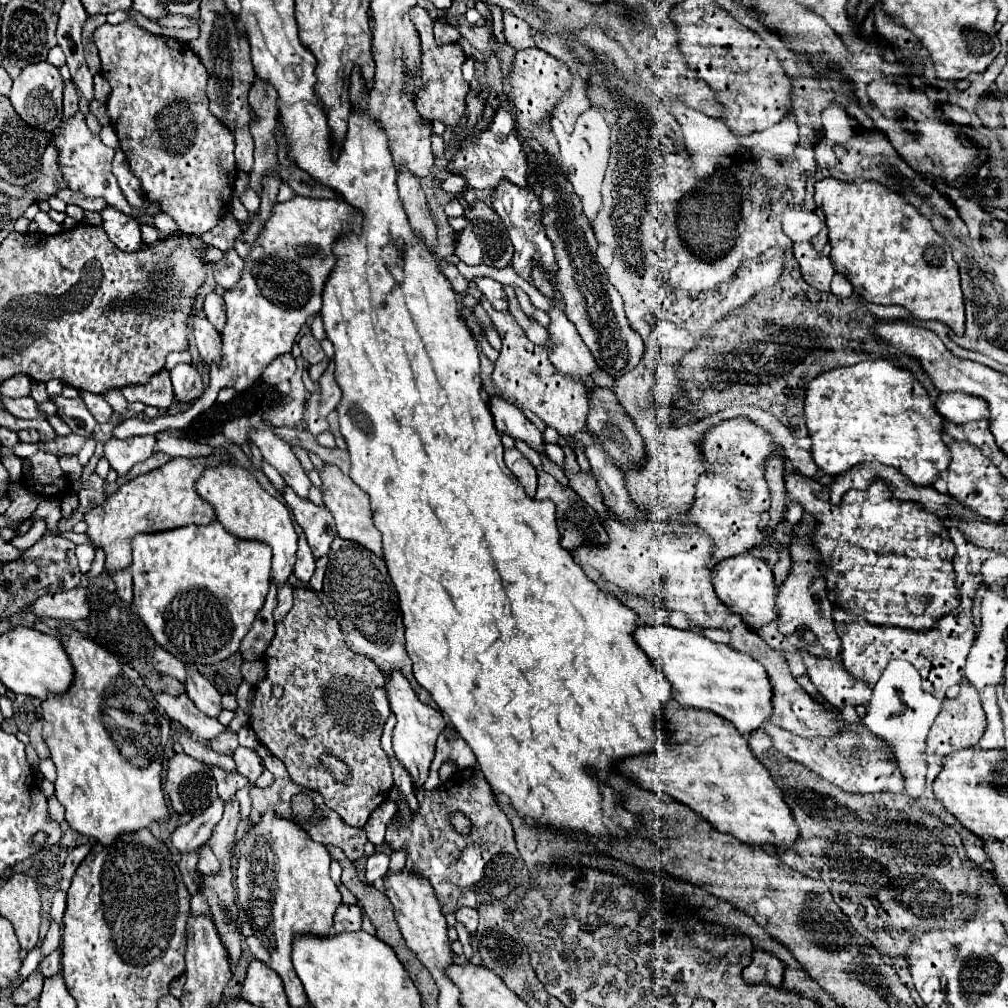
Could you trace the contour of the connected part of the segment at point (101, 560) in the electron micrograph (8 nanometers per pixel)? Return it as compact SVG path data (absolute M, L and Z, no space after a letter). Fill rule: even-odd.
M97 549L97 553L95 553L95 561L93 561L91 569L87 571L87 579L95 579L97 575L103 573L103 569L105 569L105 553L103 553L101 549Z

